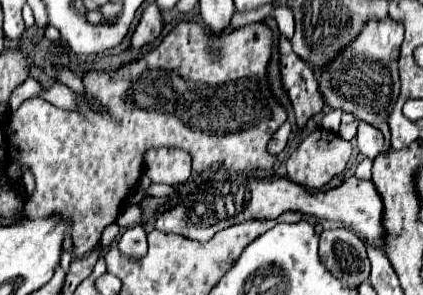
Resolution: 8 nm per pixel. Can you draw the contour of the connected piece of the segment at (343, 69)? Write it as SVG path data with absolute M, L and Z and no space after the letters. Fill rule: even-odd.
M386 17L382 21L368 19L366 27L358 33L358 39L326 67L326 71L316 71L316 79L320 85L322 99L330 109L342 109L346 113L356 115L360 121L374 125L380 129L386 139L390 139L390 129L386 125L386 119L390 115L392 105L396 103L400 79L398 79L398 53L404 39L404 27L402 23L394 21L392 17Z

